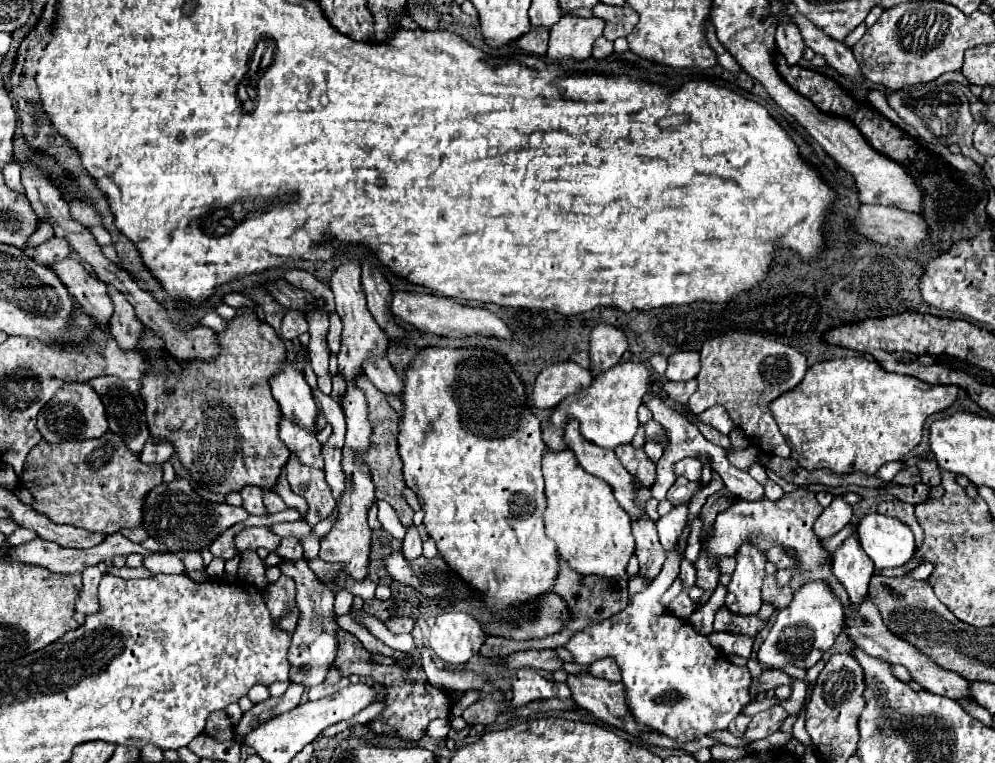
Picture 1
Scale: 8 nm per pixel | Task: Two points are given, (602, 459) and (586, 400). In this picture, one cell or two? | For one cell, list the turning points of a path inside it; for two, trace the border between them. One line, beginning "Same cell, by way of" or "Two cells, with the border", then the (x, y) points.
Two cells, with the border (566, 429), (566, 424), (570, 420), (575, 420), (579, 423), (581, 435), (588, 442), (592, 442), (592, 444), (596, 444), (600, 448), (614, 449)

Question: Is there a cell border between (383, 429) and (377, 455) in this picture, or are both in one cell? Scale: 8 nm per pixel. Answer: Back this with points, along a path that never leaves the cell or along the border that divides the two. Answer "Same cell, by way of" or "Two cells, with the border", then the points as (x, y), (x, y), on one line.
Same cell, by way of (383, 444)

